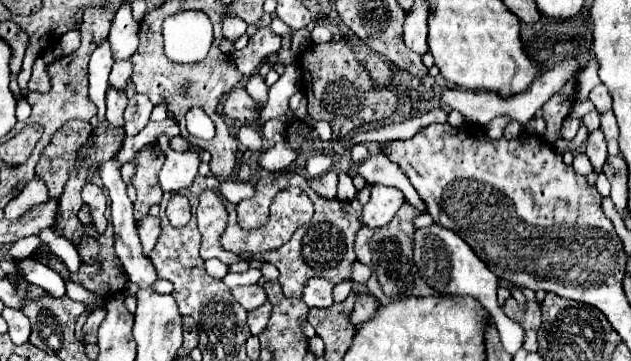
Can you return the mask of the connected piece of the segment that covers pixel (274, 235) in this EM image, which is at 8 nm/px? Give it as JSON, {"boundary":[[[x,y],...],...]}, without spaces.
{"boundary":[[[295,186],[283,188],[283,190],[277,194],[270,206],[270,216],[267,226],[263,226],[263,228],[259,228],[259,230],[251,230],[251,232],[241,230],[239,224],[237,224],[235,204],[225,202],[225,208],[227,208],[229,218],[227,218],[227,228],[223,230],[223,236],[221,236],[221,244],[223,244],[225,248],[229,248],[229,250],[243,250],[243,252],[265,252],[265,250],[269,252],[269,250],[277,250],[279,246],[283,246],[283,244],[293,236],[293,232],[295,232],[301,224],[309,222],[311,216],[313,216],[313,204],[311,204],[311,200],[307,198],[305,192],[301,192],[301,190],[295,188]]]}

